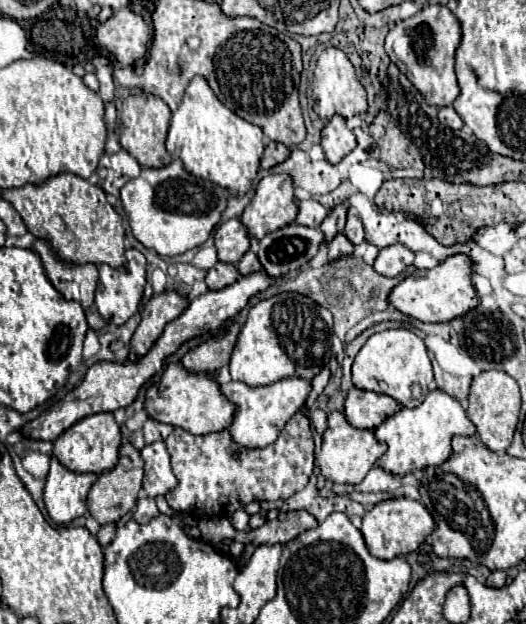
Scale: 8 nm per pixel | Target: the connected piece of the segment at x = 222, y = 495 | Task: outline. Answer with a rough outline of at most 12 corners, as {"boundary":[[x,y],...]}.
{"boundary":[[297,412],[277,442],[229,434],[165,440],[173,510],[227,518],[289,498],[313,474],[313,432]]}

